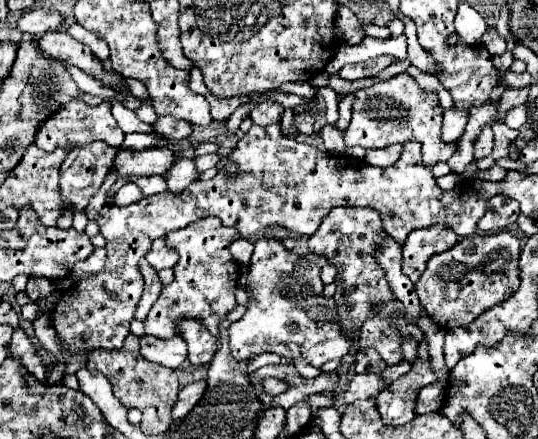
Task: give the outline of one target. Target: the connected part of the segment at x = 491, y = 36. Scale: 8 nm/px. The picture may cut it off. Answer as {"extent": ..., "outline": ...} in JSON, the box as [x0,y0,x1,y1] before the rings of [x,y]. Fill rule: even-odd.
{"extent":[482,28,506,54],"outline":[[[488,28],[482,36],[482,44],[492,54],[504,54],[506,52],[506,40],[496,32],[496,28]]]}

